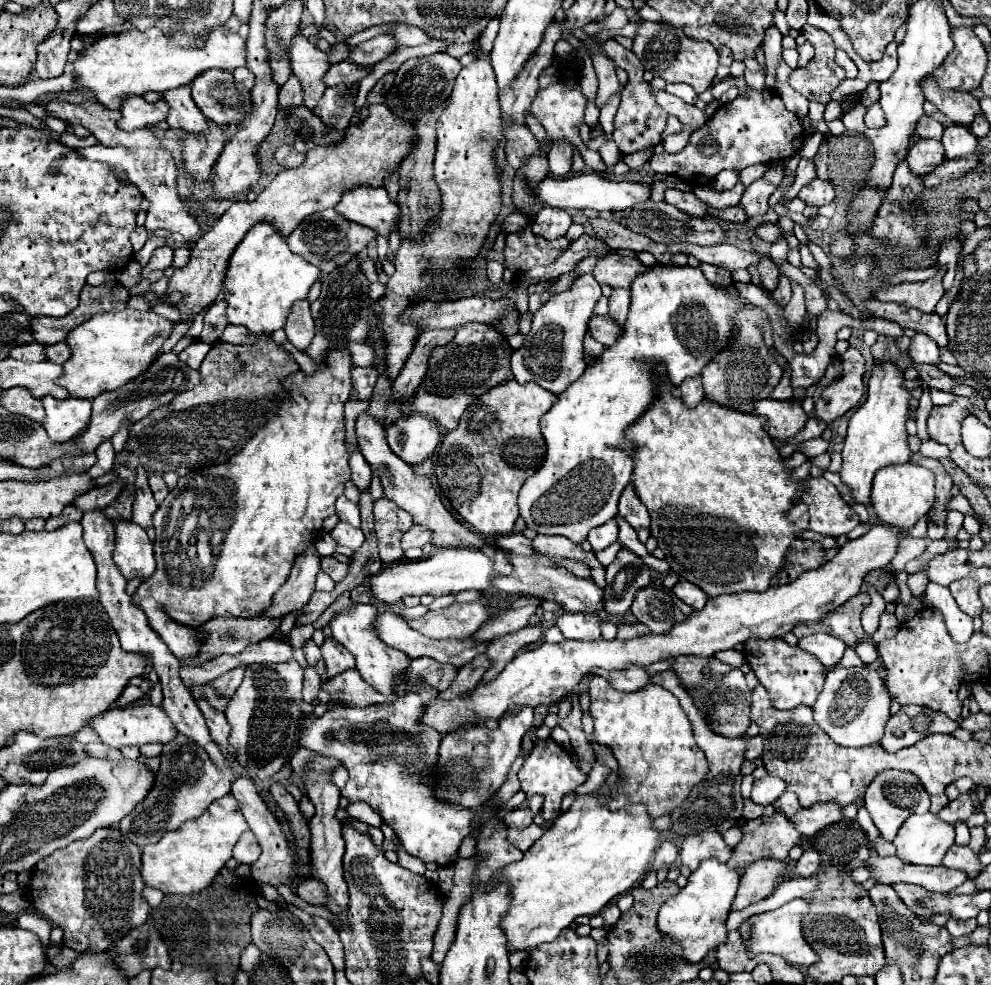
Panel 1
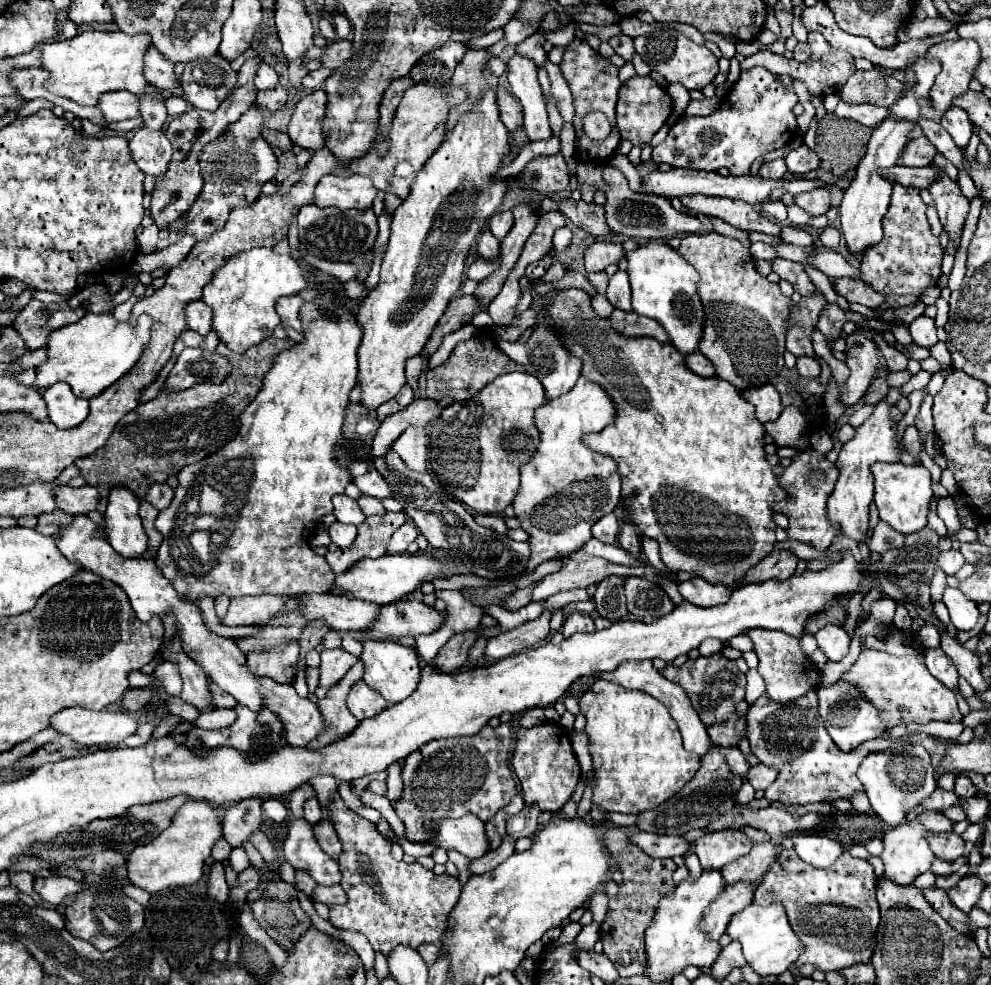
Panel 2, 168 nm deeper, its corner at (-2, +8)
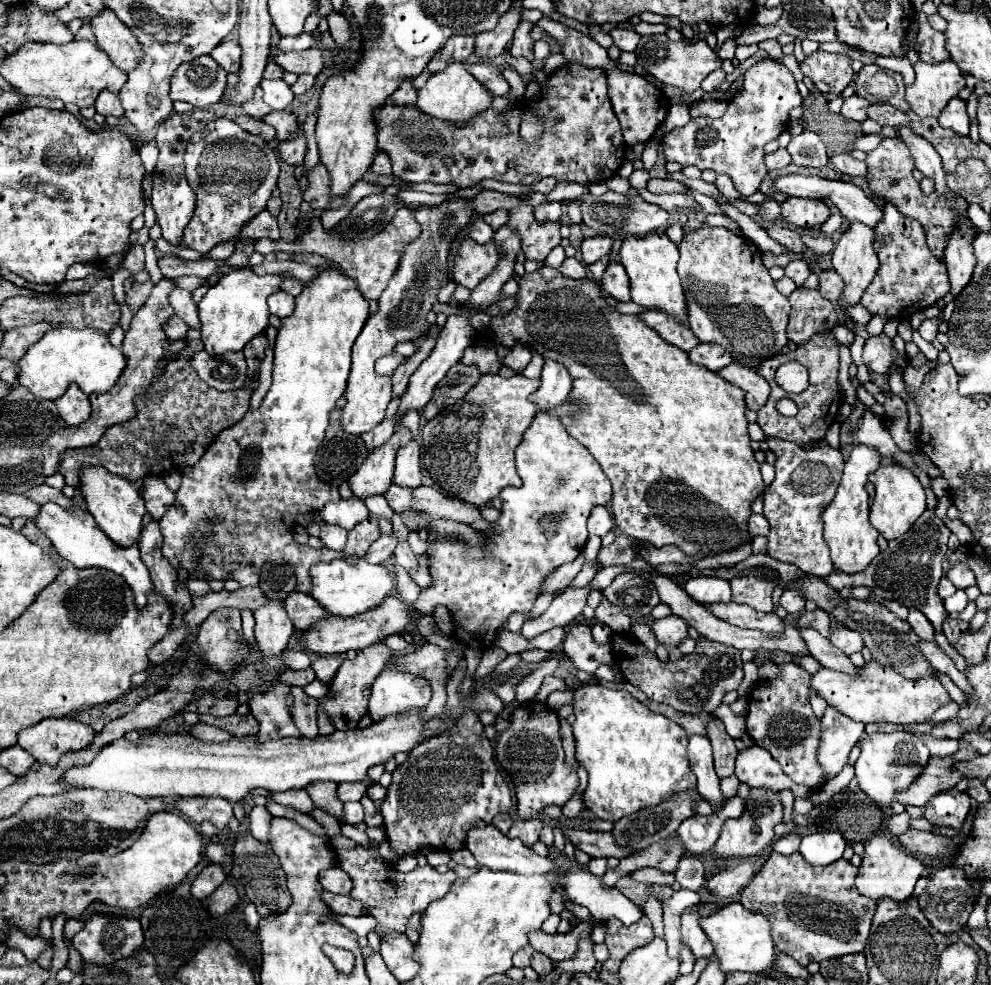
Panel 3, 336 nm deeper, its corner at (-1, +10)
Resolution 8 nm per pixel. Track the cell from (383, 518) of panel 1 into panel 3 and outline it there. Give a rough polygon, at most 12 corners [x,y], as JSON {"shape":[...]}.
{"shape":[[365,518],[349,530],[345,556],[365,556],[379,526]]}

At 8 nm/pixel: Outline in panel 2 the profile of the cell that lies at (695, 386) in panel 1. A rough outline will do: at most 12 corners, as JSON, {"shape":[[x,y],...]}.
{"shape":[[700,352],[686,358],[694,374],[714,376],[714,366]]}

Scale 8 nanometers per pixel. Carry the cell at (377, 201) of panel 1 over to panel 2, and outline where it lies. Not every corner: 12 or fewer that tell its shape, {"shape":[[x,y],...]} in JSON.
{"shape":[[328,174],[318,206],[368,210],[378,196],[370,176]]}

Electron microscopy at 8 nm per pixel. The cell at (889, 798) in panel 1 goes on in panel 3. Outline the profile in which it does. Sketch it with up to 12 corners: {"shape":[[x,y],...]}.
{"shape":[[909,732],[865,734],[855,776],[879,806],[893,804],[929,750]]}

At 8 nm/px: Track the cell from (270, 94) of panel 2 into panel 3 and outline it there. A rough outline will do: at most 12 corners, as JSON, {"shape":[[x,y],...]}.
{"shape":[[261,88],[255,90],[253,100],[247,100],[243,112],[255,120],[269,114],[263,102]]}

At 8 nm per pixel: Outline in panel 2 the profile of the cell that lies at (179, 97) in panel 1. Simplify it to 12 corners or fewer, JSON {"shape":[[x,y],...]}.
{"shape":[[156,48],[146,54],[146,80],[182,98],[174,64]]}

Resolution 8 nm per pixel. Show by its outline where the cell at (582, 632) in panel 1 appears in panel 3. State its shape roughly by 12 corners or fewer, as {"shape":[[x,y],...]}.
{"shape":[[573,624],[563,652],[575,668],[595,674],[611,664],[609,644],[595,644],[589,626]]}

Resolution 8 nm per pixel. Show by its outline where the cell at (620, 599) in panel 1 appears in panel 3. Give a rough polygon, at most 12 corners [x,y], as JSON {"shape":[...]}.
{"shape":[[607,600],[595,610],[595,620],[613,632],[629,632],[631,618]]}

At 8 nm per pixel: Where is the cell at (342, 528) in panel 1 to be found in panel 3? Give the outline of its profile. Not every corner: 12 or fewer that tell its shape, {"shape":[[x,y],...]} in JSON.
{"shape":[[325,524],[319,538],[329,550],[343,550],[347,530]]}

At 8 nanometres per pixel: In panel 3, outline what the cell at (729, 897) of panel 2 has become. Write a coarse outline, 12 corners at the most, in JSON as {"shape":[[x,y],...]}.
{"shape":[[717,904],[687,908],[681,916],[681,942],[695,958],[711,958],[713,946],[699,920]]}

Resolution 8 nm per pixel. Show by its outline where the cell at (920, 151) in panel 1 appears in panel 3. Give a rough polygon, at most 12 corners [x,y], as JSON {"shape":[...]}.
{"shape":[[899,138],[867,154],[865,178],[879,200],[921,222],[943,260],[957,212],[969,202],[923,194],[913,156]]}

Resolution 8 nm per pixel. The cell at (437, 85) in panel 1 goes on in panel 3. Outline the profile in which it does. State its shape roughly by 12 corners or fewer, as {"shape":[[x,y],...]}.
{"shape":[[451,36],[427,64],[445,70],[449,62],[463,62],[475,48],[475,36]]}

